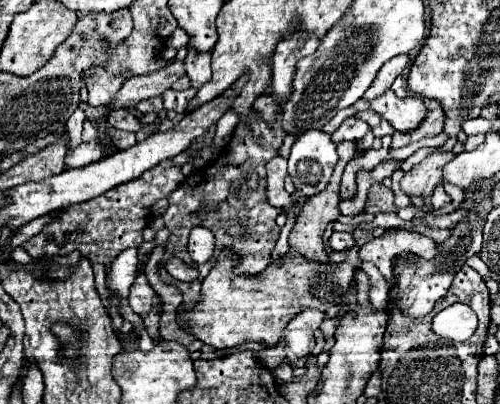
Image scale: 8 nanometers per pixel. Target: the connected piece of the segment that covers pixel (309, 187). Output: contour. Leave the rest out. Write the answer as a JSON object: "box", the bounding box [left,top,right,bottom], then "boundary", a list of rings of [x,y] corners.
{"box":[289,129,337,199],"boundary":[[[311,129],[299,135],[289,155],[289,175],[297,197],[309,199],[327,187],[333,167],[337,163],[337,149],[331,135]]]}

